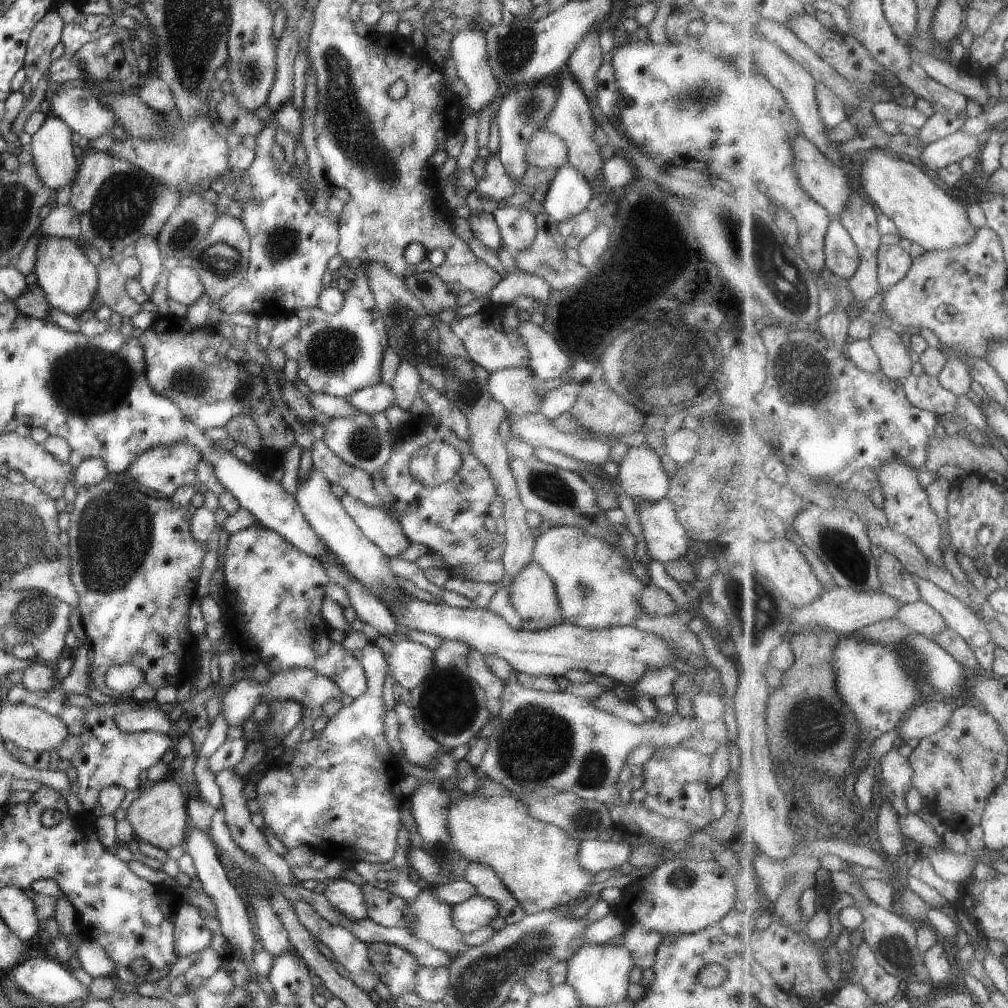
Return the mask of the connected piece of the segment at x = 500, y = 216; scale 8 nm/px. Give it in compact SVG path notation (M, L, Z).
M501 204L492 214L504 245L514 252L529 249L536 236L535 216L528 209Z

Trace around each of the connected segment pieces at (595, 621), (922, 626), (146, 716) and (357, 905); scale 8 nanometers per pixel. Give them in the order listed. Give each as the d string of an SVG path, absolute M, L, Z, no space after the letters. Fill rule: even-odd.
M553 525L535 538L532 556L533 561L553 580L564 623L590 630L633 626L641 608L641 596L646 584L634 575L622 546L608 544L604 539L592 536L577 526Z
M924 599L915 603L907 603L897 617L916 633L930 638L941 635L949 627L946 617Z
M148 708L126 711L113 716L116 726L125 733L138 731L154 731L167 735L172 728L172 720L165 709Z
M344 877L334 880L327 889L329 903L350 920L367 918L367 902L363 890Z

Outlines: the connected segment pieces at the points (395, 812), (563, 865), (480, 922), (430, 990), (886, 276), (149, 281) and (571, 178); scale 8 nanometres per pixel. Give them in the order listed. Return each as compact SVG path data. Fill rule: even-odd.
M372 641L362 651L359 661L368 673L368 686L364 694L344 705L327 722L318 738L313 737L308 742L300 741L292 748L285 748L282 755L284 764L265 769L256 783L255 799L260 805L264 826L271 829L272 836L282 841L286 849L308 845L331 858L351 863L382 863L391 860L396 852L400 808L404 800L398 788L398 782L403 778L402 763L390 751L384 734L383 722L387 710L382 699L382 685L389 665L382 650Z
M470 794L464 796L458 804L450 804L447 811L452 846L464 855L468 862L487 864L509 890L509 896L522 905L526 915L550 909L562 909L594 883L595 874L579 863L580 842L569 837L563 828L534 818L529 813L526 803L515 795L483 797L479 794Z
M476 894L452 906L453 923L464 934L470 934L475 930L480 930L482 926L488 926L494 918L499 916L499 907L500 903Z
M449 966L422 967L417 972L415 991L421 999L436 1002L446 996L450 984Z
M883 244L879 256L880 280L884 290L902 282L915 266L915 258L900 245Z
M142 236L135 242L135 255L141 262L141 269L136 280L142 285L146 295L150 296L155 291L164 272L163 252L157 245L157 236Z
M566 164L557 170L544 196L544 210L554 222L561 223L586 210L593 188L578 169Z

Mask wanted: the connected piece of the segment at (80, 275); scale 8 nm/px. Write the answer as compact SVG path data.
M40 237L33 273L50 308L79 318L92 305L98 286L97 268L90 263L77 241L66 237Z

